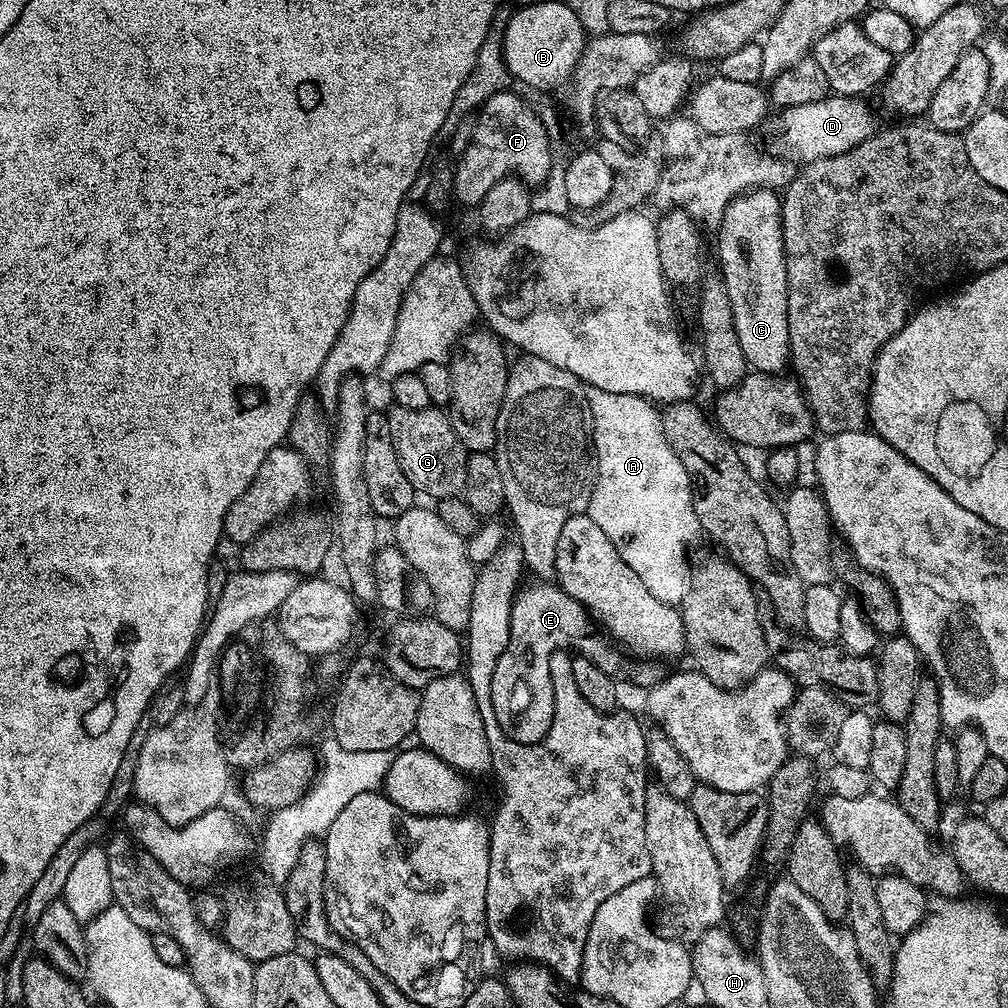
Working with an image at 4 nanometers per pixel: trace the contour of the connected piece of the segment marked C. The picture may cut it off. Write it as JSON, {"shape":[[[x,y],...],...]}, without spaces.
{"shape":[[[753,188],[734,197],[724,210],[716,240],[718,267],[732,303],[733,330],[747,367],[780,374],[789,367],[792,347],[788,333],[788,275],[782,238],[781,197],[766,188]]]}

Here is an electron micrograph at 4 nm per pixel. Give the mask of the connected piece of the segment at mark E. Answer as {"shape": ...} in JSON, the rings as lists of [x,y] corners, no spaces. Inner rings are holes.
{"shape":[[[539,578],[531,582],[533,584],[528,589],[525,587],[512,601],[506,650],[502,650],[498,666],[494,666],[494,678],[490,682],[490,702],[494,706],[496,724],[507,739],[519,744],[527,744],[533,739],[532,727],[535,726],[536,720],[542,719],[543,716],[544,719],[551,717],[554,706],[554,682],[550,678],[550,658],[561,650],[574,650],[590,630],[589,613],[577,600],[570,599],[558,583]]]}

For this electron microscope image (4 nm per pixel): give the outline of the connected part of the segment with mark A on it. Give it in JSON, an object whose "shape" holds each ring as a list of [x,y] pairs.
{"shape":[[[607,392],[604,395],[604,402],[606,404],[588,404],[592,415],[592,445],[596,448],[596,485],[592,491],[586,514],[590,518],[594,518],[594,522],[598,522],[598,527],[605,532],[606,538],[610,538],[610,542],[614,542],[618,554],[622,554],[622,562],[626,562],[626,566],[630,566],[630,570],[634,570],[634,574],[638,574],[638,578],[642,578],[646,590],[650,590],[650,594],[654,594],[654,598],[673,606],[679,605],[688,592],[689,586],[692,585],[693,569],[688,568],[688,547],[696,539],[701,539],[702,536],[698,514],[694,510],[694,502],[692,501],[692,483],[686,474],[686,466],[682,466],[682,462],[678,462],[678,454],[674,454],[674,450],[666,438],[664,427],[660,421],[660,412],[653,401],[634,394],[610,394]]]}

